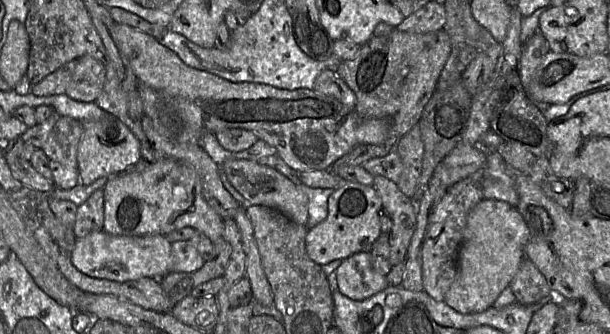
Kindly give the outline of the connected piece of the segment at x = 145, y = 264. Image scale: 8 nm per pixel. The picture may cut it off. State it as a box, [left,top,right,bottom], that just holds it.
[72,230,171,283]

